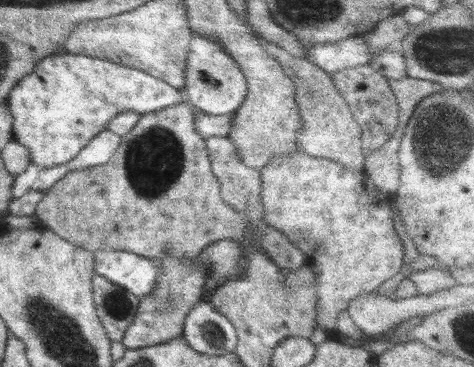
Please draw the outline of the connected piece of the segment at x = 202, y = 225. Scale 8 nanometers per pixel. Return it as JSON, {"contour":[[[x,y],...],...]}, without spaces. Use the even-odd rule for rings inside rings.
{"contour":[[[191,103],[179,104],[141,114],[132,131],[121,137],[120,147],[114,153],[112,161],[108,161],[108,165],[69,171],[53,187],[43,190],[43,199],[35,209],[39,223],[44,225],[45,229],[88,251],[119,249],[153,261],[163,259],[165,253],[174,257],[197,257],[207,245],[215,241],[247,241],[249,234],[253,234],[255,247],[272,257],[274,264],[282,268],[307,265],[309,262],[305,252],[283,233],[266,227],[264,223],[248,223],[222,199],[217,177],[211,168],[205,138],[195,128]]]}

